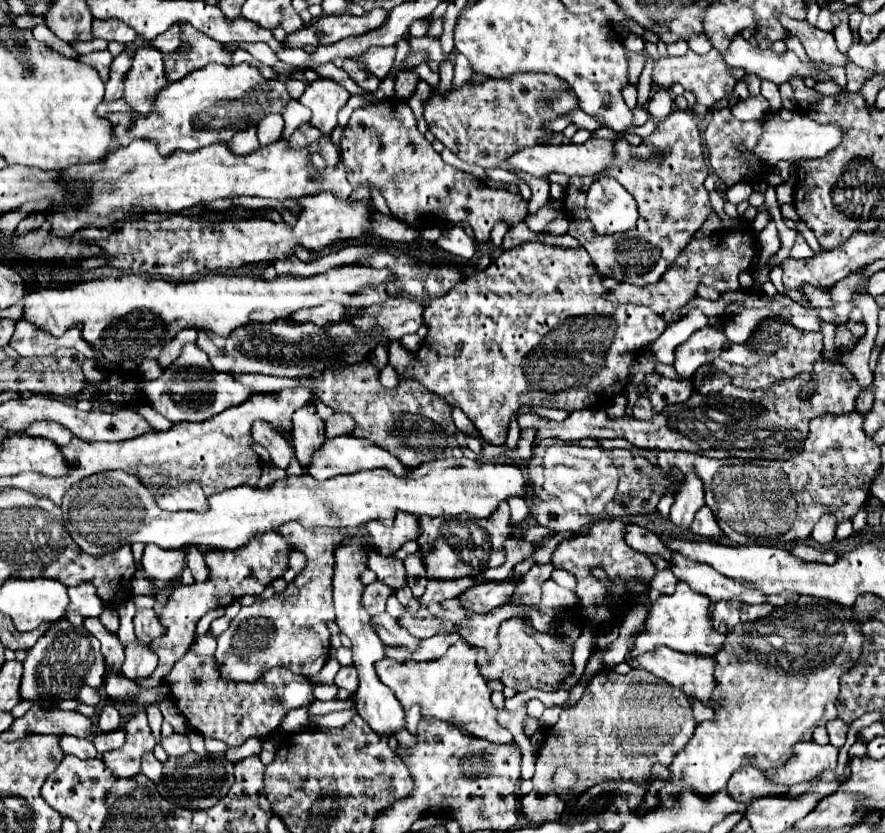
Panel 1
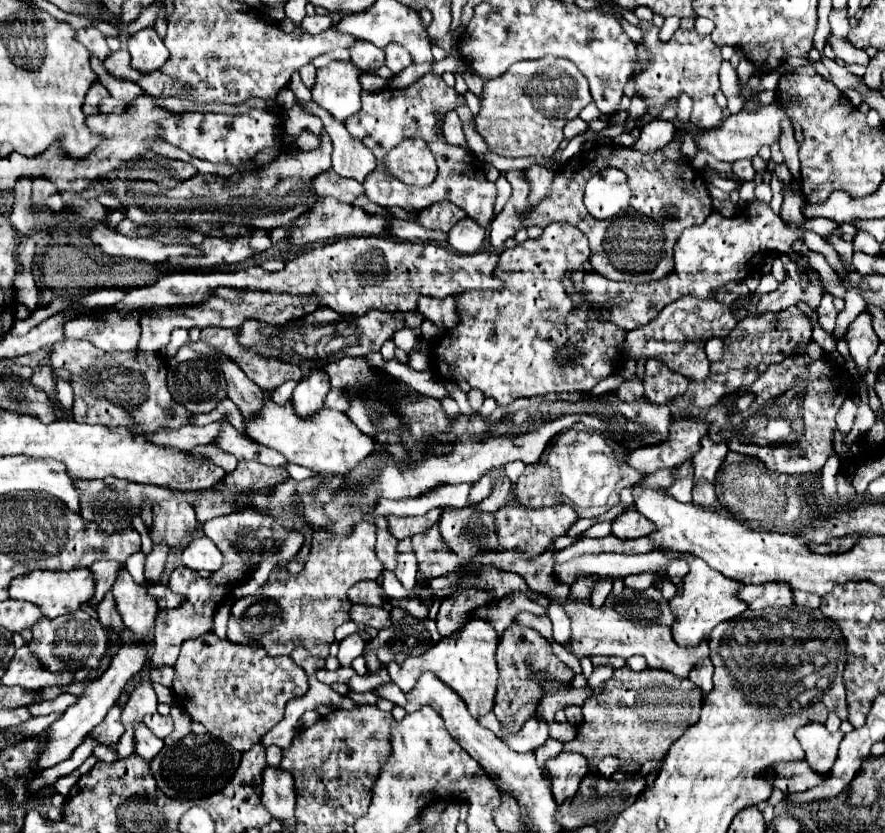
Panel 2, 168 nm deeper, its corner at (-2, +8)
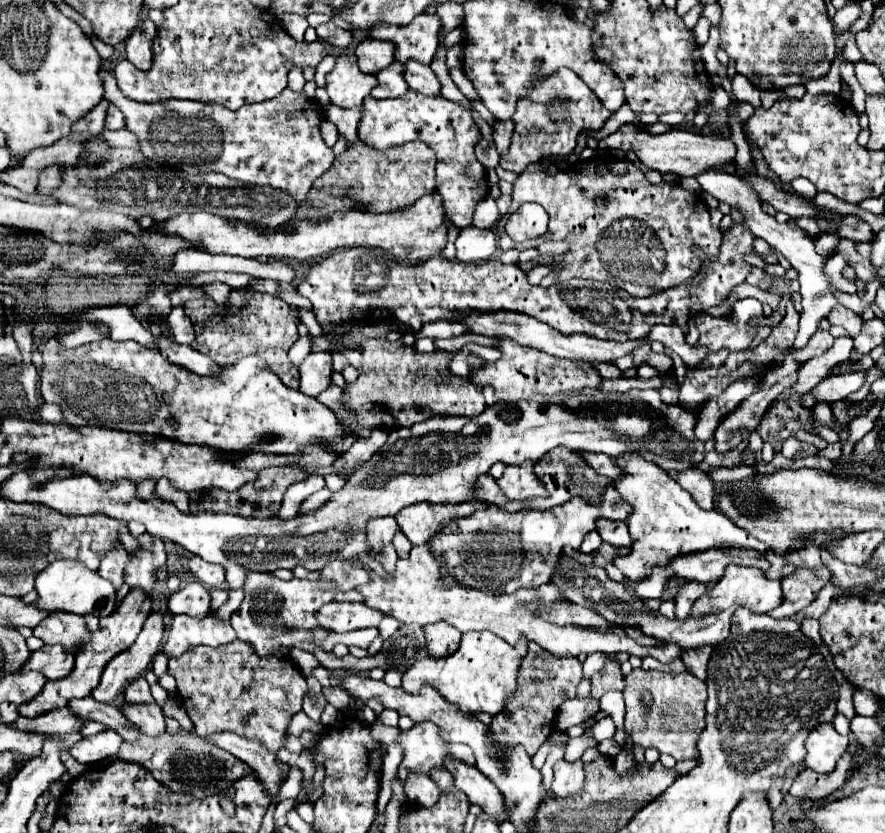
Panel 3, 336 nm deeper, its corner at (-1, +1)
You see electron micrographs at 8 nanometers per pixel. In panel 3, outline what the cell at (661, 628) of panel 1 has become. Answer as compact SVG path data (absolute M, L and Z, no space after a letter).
M728 565L724 577L716 583L714 589L708 589L708 595L700 597L694 607L692 613L694 617L702 617L706 615L710 609L718 609L724 611L732 605L742 605L754 613L768 613L772 609L776 609L782 603L782 587L780 581L776 579L768 579L764 575L764 571L756 569L756 567L738 567L738 565Z

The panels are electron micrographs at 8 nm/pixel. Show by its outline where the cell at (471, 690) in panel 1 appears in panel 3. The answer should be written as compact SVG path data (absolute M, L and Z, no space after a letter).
M470 631L462 635L462 643L454 655L448 655L444 659L422 659L414 667L410 667L404 673L402 687L410 693L416 693L420 685L428 683L436 687L450 703L458 703L458 707L464 707L468 713L488 713L498 715L504 709L504 697L506 691L514 691L516 687L516 675L520 659L526 655L528 643L526 639L520 639L516 647L504 643L498 635L492 635L490 631Z

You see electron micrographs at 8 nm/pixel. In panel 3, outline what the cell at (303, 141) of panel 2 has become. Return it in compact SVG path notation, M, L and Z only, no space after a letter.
M102 71L102 79L104 97L122 111L126 129L138 135L142 155L156 161L160 167L186 173L218 171L242 183L282 189L296 197L298 203L304 203L312 183L332 167L334 151L324 143L318 129L324 119L324 109L304 93L286 89L272 101L252 103L238 111L230 111L216 103L182 99L136 103L124 97L114 75Z

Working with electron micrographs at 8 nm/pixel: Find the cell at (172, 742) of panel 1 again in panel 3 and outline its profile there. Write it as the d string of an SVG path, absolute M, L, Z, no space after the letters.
M126 699L120 701L120 711L136 725L142 727L144 735L158 737L166 731L164 725L164 713L158 703L152 705L138 705L138 703L128 703Z

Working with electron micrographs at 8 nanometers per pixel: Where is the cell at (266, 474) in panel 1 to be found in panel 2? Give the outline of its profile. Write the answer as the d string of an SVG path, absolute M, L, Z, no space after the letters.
M290 463L286 464L285 469L287 470L289 476L297 481L305 480L317 475L317 473L312 470Z

